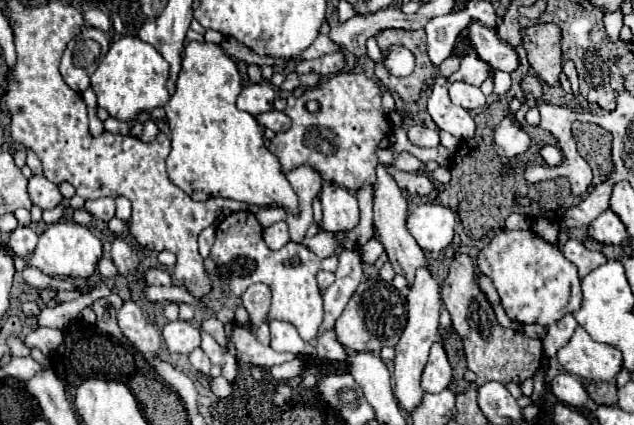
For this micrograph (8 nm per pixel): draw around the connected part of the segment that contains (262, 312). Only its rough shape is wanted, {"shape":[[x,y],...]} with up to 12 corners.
{"shape":[[250,285],[242,295],[242,305],[250,313],[256,329],[270,309],[270,287]]}

